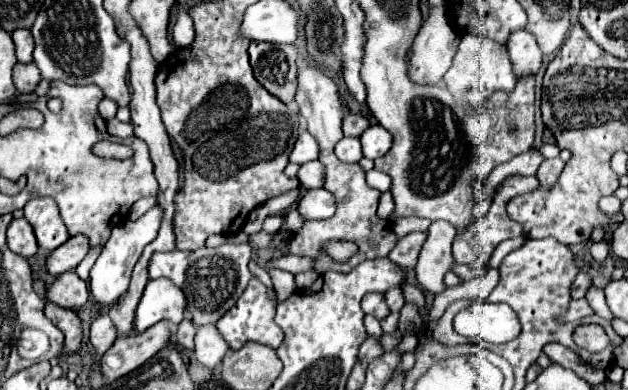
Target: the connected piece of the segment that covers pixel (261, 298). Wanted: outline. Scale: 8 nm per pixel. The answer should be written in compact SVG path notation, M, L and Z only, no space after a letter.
M252 276L250 284L246 286L244 294L238 298L236 306L232 306L218 322L216 328L218 332L224 336L224 340L228 342L228 346L232 350L242 348L246 342L260 342L272 348L278 348L282 344L284 332L282 328L278 328L278 324L274 322L274 312L276 312L276 297L273 290L266 288L256 276Z

